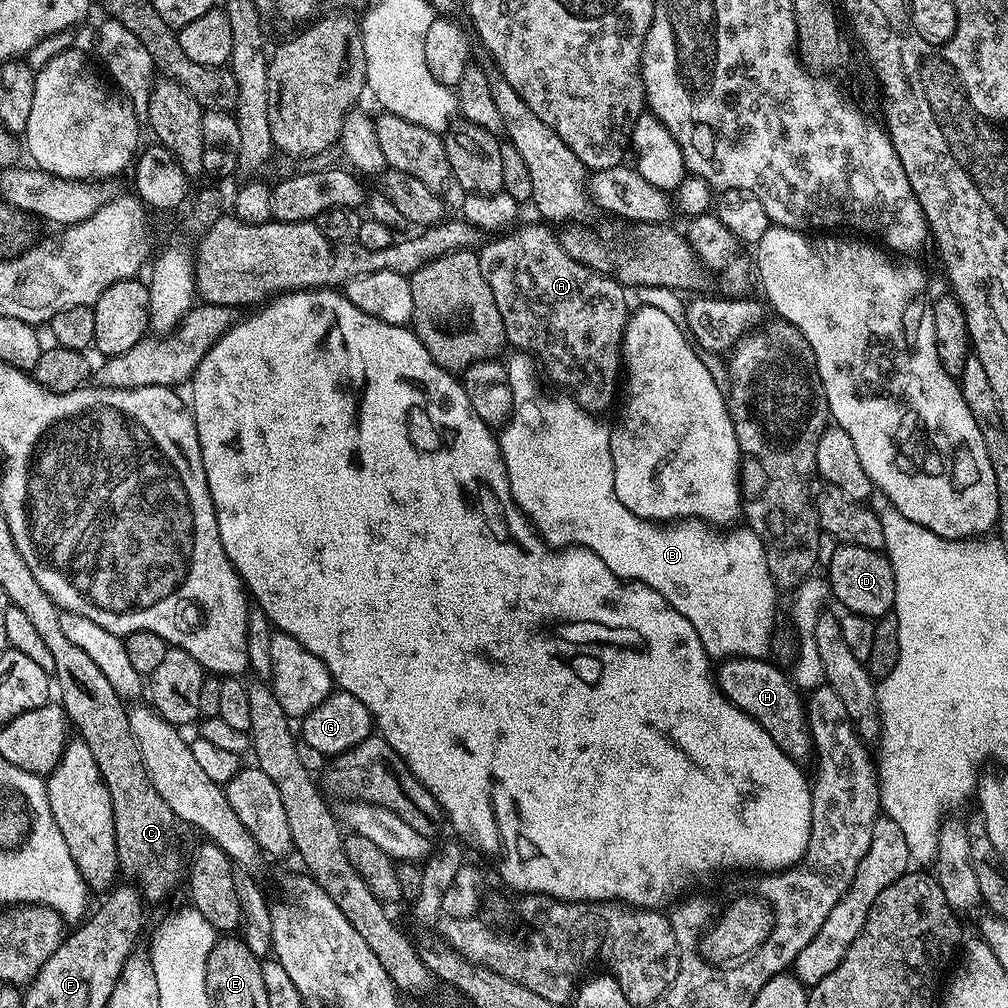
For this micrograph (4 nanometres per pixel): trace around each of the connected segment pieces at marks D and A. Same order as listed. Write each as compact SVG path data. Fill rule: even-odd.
M844 542L833 550L832 556L827 557L826 563L828 563L826 579L831 599L837 600L844 610L869 618L877 618L893 611L896 602L894 570L883 551Z
M539 223L528 224L525 228L513 227L500 234L505 236L490 241L488 245L485 243L478 252L482 278L486 278L490 294L494 294L498 314L502 314L505 341L513 349L535 357L543 371L544 368L548 371L549 378L561 384L564 387L561 389L567 390L584 409L600 414L603 408L611 406L616 396L616 375L619 377L622 372L620 343L630 315L630 307L624 301L626 292L611 276L604 276L585 264L574 262L574 258L562 250L557 233L551 232L547 223Z

